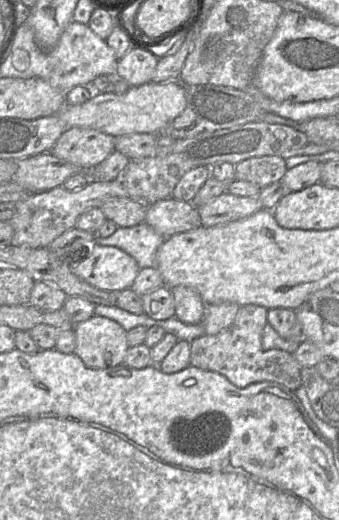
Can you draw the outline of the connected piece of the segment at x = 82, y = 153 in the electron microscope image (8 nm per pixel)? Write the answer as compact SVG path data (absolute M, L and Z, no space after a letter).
M67 127L51 149L51 154L82 169L93 169L113 151L114 137L84 127Z

